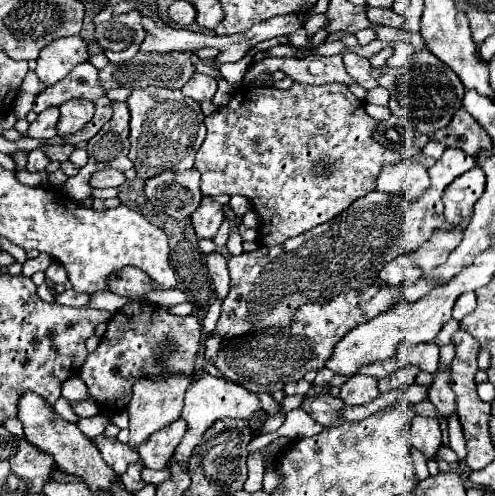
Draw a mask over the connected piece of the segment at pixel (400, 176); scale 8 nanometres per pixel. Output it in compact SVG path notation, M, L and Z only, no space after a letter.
M400 160L386 164L376 180L376 190L390 194L404 194L408 198L418 198L430 184L430 176L420 162Z

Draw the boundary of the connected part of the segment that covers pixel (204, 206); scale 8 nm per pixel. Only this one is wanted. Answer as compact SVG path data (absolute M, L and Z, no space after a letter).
M204 196L196 212L192 214L192 224L200 238L214 238L222 224L222 206Z

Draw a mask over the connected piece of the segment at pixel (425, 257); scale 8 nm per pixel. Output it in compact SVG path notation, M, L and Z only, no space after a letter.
M460 228L434 230L430 240L424 242L416 252L412 252L410 258L416 266L420 266L424 272L428 272L428 270L444 264L448 254L460 244L462 238L464 238L464 232Z

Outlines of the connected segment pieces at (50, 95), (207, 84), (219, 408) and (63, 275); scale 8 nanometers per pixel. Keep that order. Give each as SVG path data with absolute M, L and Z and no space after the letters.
M82 62L80 66L76 66L72 70L72 74L68 74L68 78L44 88L36 96L32 110L36 114L40 114L42 110L46 110L50 106L60 106L70 98L86 98L86 100L94 102L96 98L100 98L104 94L106 92L100 84L98 68L94 68L90 62Z
M194 72L194 76L182 88L182 94L188 94L190 98L202 102L202 100L212 100L212 96L216 94L216 88L218 88L218 84L212 76Z
M206 374L202 380L198 380L196 384L190 384L188 390L186 390L186 398L184 398L184 410L182 410L182 418L186 420L188 424L188 432L186 436L182 438L180 446L176 448L174 452L174 460L176 464L180 464L180 468L188 468L188 462L190 462L190 456L192 456L192 450L194 446L202 440L202 434L208 430L208 426L212 426L212 422L216 422L218 418L244 418L244 420L250 420L254 412L260 410L260 402L256 398L256 394L248 392L246 388L234 384L234 382L226 382L226 380L220 380L220 378L214 378L210 374Z
M54 261L46 270L46 278L52 280L54 283L65 284L68 280L67 272L60 264L60 262Z

